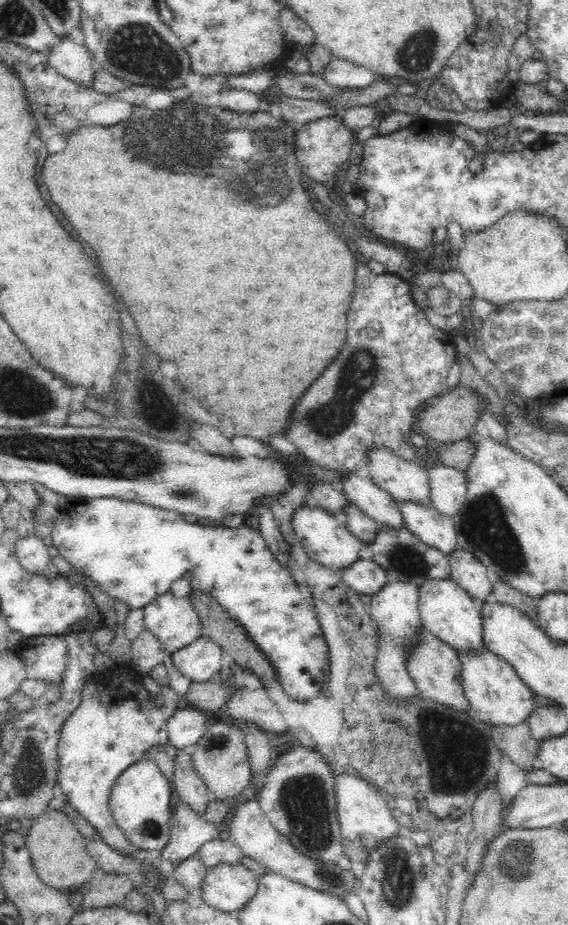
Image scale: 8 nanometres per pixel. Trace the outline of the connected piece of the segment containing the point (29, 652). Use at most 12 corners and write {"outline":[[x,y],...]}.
{"outline":[[65,635],[24,637],[16,654],[28,679],[59,683]]}

